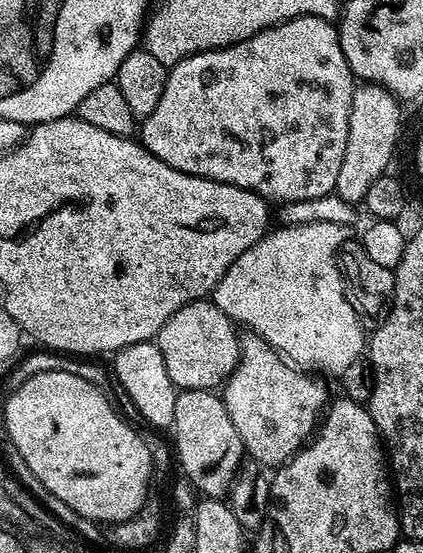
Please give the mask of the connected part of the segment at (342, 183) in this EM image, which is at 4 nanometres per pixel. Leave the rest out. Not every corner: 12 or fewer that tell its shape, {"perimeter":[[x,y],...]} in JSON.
{"perimeter":[[355,88],[334,194],[359,205],[388,174],[395,105]]}

